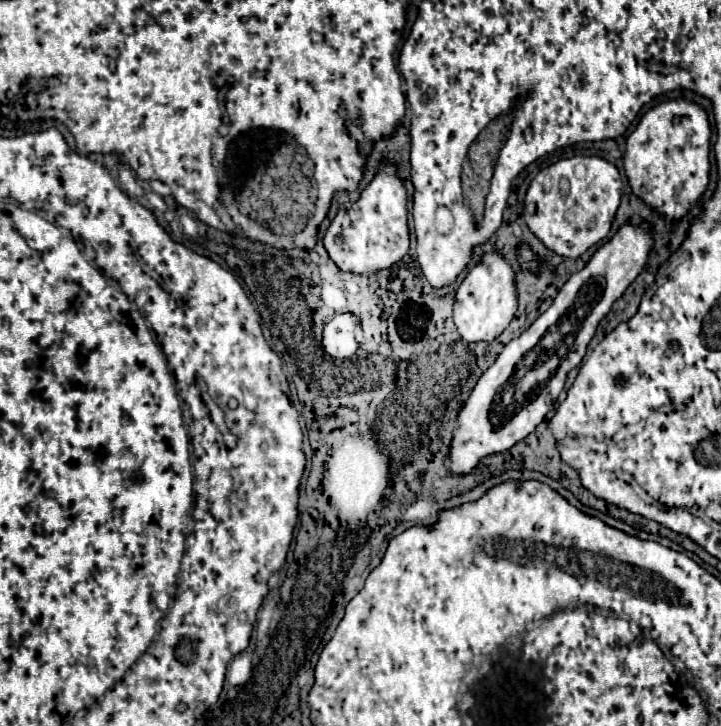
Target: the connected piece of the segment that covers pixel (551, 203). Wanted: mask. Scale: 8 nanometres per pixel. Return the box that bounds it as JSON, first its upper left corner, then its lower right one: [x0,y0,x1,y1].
[523,156,621,258]

